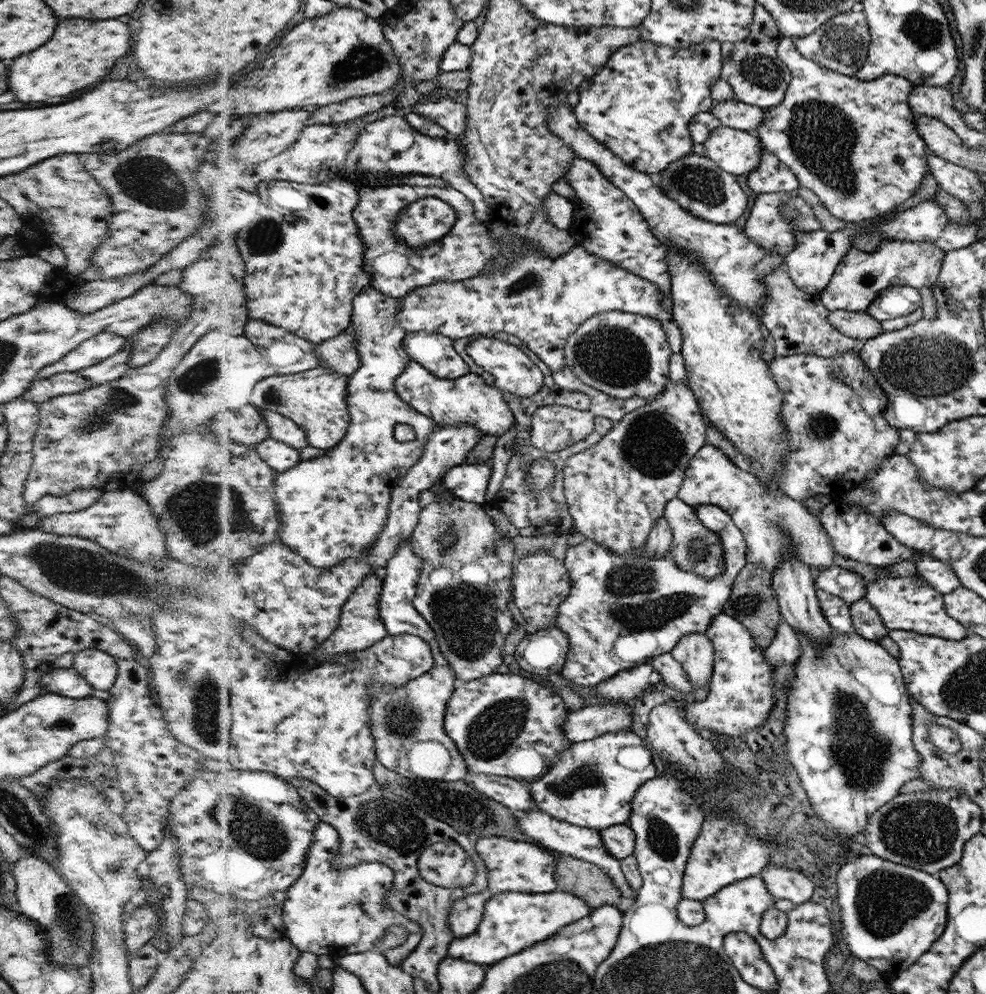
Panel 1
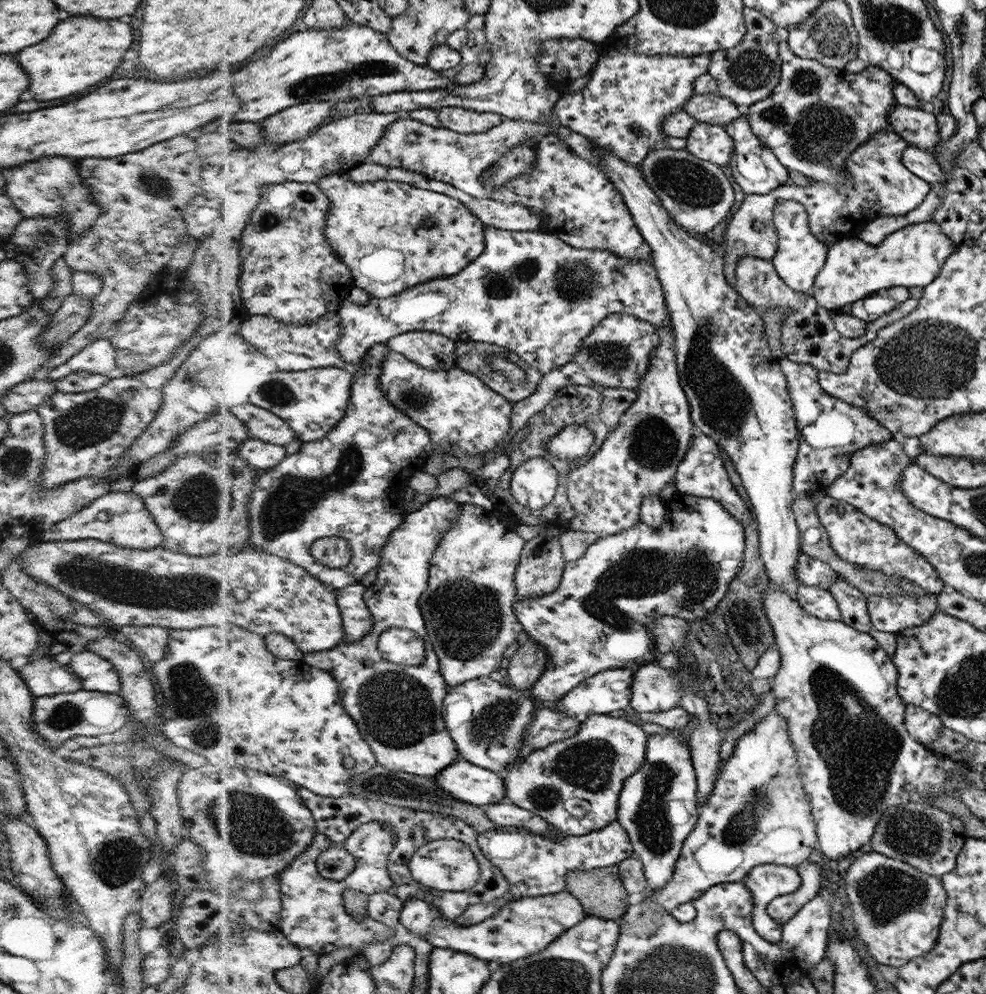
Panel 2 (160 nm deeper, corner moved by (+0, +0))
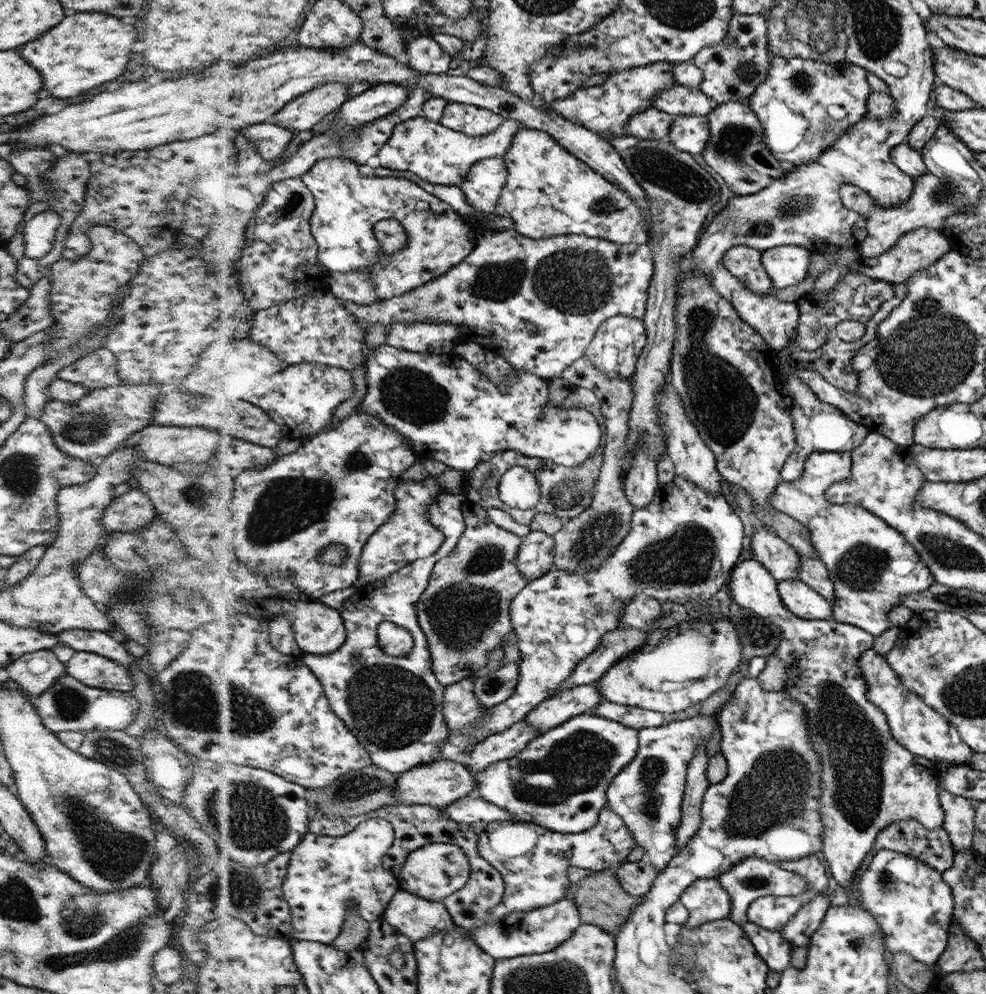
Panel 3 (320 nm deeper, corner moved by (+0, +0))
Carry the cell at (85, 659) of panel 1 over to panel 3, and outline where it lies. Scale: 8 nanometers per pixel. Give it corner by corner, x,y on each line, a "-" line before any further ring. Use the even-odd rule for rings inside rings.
75,651
65,667
66,672
86,686
132,693
134,680
129,670
105,656

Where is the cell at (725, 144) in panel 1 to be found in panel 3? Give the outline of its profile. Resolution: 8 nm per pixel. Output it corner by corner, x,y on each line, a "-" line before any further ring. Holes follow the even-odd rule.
682,115
674,116
667,140
677,149
701,155
710,143
710,136
711,131
706,117

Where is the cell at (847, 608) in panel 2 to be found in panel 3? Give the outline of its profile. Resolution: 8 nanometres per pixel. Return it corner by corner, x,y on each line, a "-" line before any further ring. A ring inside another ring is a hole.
800,555
799,566
801,567
797,579
804,581
804,584
811,585
833,604
835,601
834,579
828,574
825,564
816,558

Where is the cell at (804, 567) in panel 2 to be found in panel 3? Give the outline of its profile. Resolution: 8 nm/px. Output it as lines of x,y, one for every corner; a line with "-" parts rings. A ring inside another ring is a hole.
766,526
752,528
750,546
753,557
765,565
777,580
797,579
799,558
795,548
784,542

